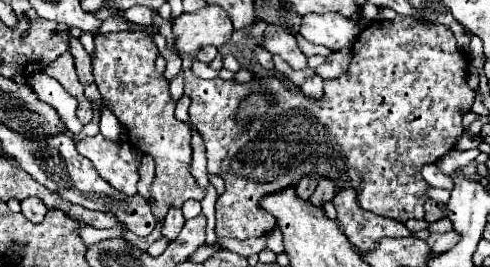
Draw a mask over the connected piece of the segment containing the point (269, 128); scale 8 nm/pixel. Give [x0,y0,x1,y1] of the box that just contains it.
[184,16,474,240]

